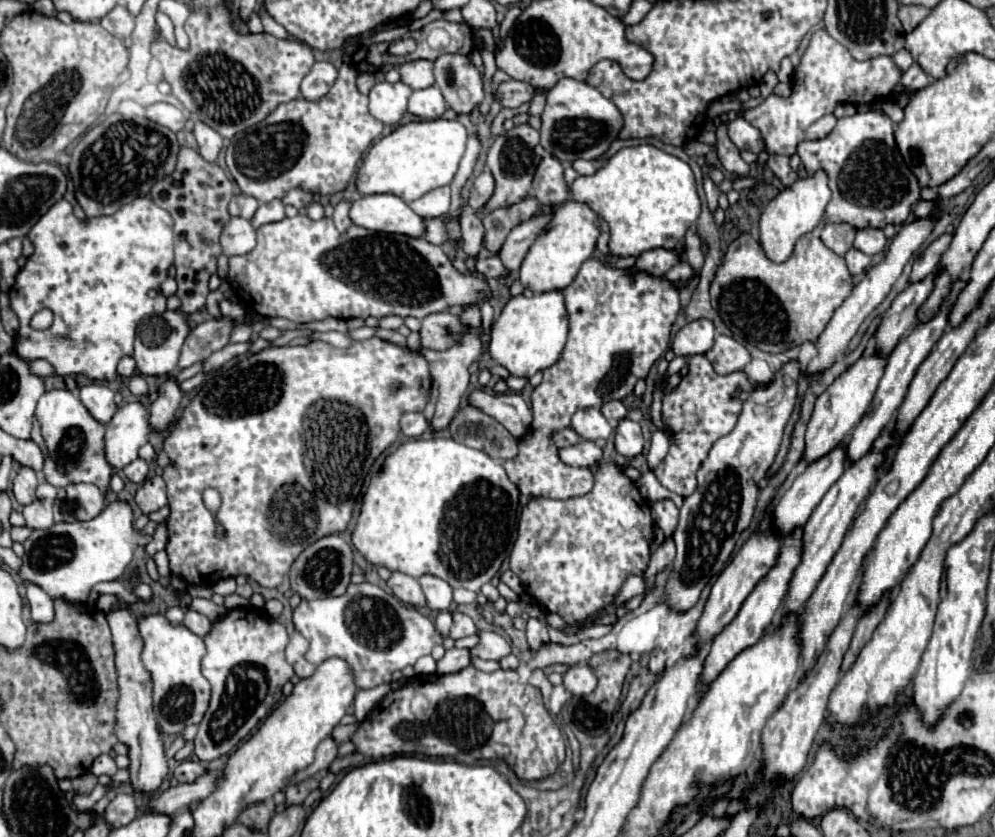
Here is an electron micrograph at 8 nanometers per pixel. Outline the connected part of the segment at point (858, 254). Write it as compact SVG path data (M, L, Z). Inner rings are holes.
M850 249L850 251L844 255L844 259L846 259L848 271L850 271L852 275L864 273L864 271L870 267L870 263L872 263L872 257L866 255L866 253L862 253L862 251L858 251L858 249Z

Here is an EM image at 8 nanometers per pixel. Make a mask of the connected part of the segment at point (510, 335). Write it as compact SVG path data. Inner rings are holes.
M560 291L540 293L530 299L516 295L504 305L498 321L492 327L490 357L498 365L506 367L514 377L532 377L536 371L542 371L558 361L566 343L566 335L568 313Z

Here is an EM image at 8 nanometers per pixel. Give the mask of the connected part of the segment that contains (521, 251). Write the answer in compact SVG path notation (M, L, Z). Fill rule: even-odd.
M538 213L534 217L530 217L528 221L516 225L510 235L506 237L504 241L504 247L502 251L498 253L498 257L502 259L504 267L510 271L510 273L516 273L520 269L520 263L522 259L526 257L530 245L536 241L536 237L540 233L544 233L546 225L550 223L550 217L552 213Z

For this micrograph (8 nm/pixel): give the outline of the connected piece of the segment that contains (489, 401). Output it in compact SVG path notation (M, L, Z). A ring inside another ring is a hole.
M482 389L472 391L470 403L480 407L484 413L502 423L516 439L522 437L532 421L532 409L520 397L520 393L504 393L504 395L488 395Z

